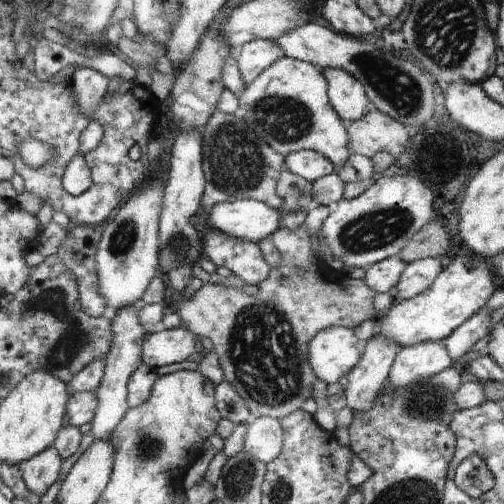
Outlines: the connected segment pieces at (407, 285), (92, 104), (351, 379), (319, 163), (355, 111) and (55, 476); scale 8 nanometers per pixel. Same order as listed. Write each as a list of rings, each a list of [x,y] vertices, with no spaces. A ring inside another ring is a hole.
[[[426,257],[407,263],[395,284],[395,301],[411,299],[430,288],[439,275],[439,258]]]
[[[78,67],[71,80],[74,94],[78,99],[78,107],[88,115],[92,115],[101,105],[109,88],[109,78],[93,68]]]
[[[375,334],[366,340],[365,352],[345,376],[343,398],[353,413],[368,412],[375,398],[387,386],[388,373],[395,354],[400,350],[395,344],[379,339]]]
[[[307,150],[287,154],[284,157],[284,166],[288,172],[311,183],[334,172],[329,160],[321,154]]]
[[[334,67],[318,68],[326,83],[326,94],[333,111],[343,122],[355,121],[366,112],[367,98],[353,75]]]
[[[52,445],[48,450],[19,465],[26,486],[31,492],[43,497],[61,476],[62,456]]]

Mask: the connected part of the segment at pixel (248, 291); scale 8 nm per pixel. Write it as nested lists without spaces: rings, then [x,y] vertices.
[[[301,224],[296,230],[289,231],[286,229],[278,228],[272,235],[268,237],[271,245],[279,252],[280,262],[277,267],[270,268],[269,275],[262,282],[253,285],[244,285],[242,288],[229,288],[222,287],[219,284],[206,283],[203,284],[196,292],[194,297],[182,300],[182,292],[177,290],[172,290],[170,295],[169,305],[175,304],[176,312],[178,317],[181,319],[181,325],[192,331],[195,335],[200,337],[209,338],[213,344],[212,352],[216,355],[218,359],[219,367],[222,371],[222,376],[224,382],[229,384],[229,387],[243,400],[245,407],[251,414],[251,418],[257,419],[258,417],[274,417],[279,420],[284,418],[287,414],[300,409],[300,404],[303,400],[307,400],[311,397],[311,384],[317,379],[313,372],[308,366],[308,361],[306,360],[306,345],[307,342],[321,330],[329,329],[332,327],[344,327],[347,329],[352,329],[361,322],[373,319],[377,316],[372,306],[372,298],[374,293],[363,284],[362,280],[353,280],[346,276],[344,273],[339,271],[334,271],[330,269],[322,259],[315,258],[312,256],[310,251],[310,244],[308,239],[308,234],[305,230],[304,224]]]

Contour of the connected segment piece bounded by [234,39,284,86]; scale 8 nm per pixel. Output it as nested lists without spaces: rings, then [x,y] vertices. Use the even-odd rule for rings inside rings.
[[[266,39],[247,42],[234,55],[241,81],[245,86],[253,83],[267,66],[284,57],[282,51]]]

